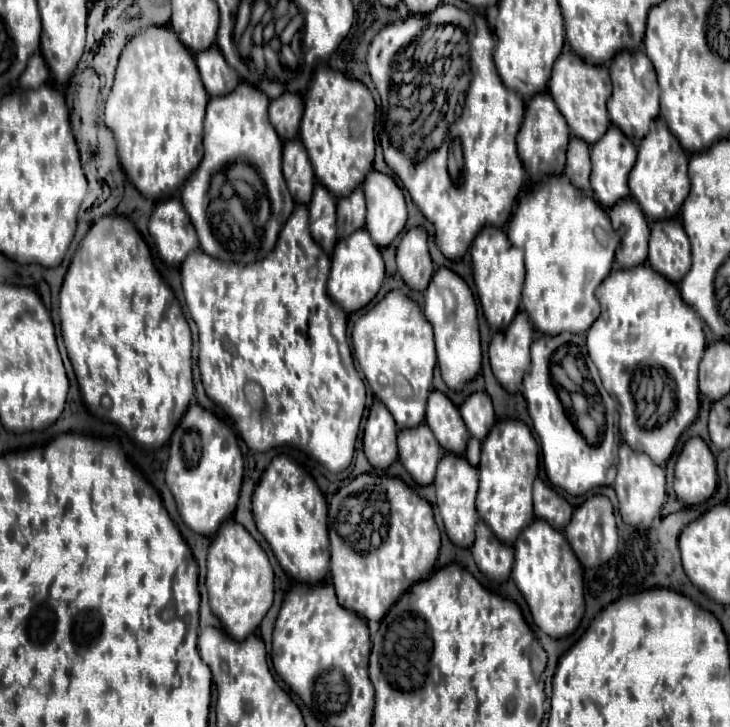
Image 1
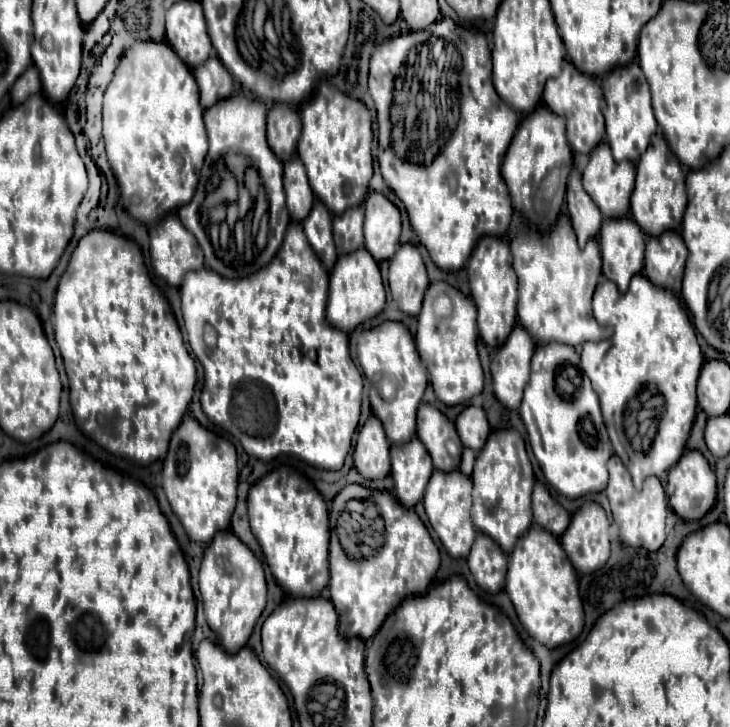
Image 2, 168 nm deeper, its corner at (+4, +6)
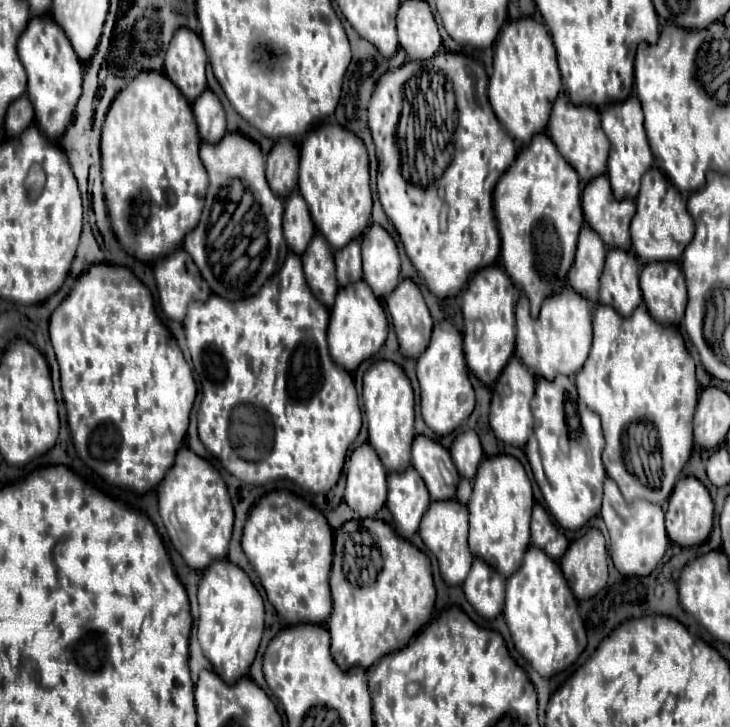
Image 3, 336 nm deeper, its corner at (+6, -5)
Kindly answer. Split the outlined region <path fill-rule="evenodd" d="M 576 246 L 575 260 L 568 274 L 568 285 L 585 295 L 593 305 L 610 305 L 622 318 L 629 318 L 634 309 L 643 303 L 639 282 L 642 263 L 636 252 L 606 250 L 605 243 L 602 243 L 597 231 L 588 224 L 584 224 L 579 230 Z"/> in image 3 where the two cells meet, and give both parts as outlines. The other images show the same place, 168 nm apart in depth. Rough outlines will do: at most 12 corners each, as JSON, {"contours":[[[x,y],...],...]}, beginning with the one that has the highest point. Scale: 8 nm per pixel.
{"contours":[[[590,225],[577,239],[568,285],[593,305],[606,246]],[[606,250],[600,304],[629,318],[643,303],[632,250]]]}

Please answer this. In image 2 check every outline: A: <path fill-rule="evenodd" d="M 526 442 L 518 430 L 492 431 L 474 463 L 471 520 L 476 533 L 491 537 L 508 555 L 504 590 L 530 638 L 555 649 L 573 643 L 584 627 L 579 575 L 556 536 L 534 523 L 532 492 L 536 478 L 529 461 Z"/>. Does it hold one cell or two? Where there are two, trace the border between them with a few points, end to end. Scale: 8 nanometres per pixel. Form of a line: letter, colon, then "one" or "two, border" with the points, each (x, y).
A: two, border (533, 522), (515, 542), (510, 555)

